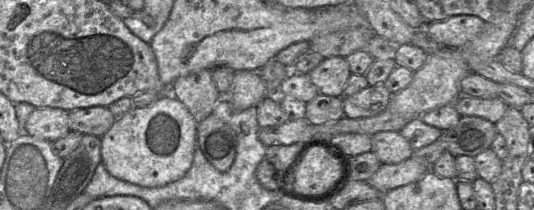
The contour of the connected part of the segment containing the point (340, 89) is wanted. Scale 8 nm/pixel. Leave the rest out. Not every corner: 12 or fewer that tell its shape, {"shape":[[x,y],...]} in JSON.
{"shape":[[345,57],[325,58],[308,77],[320,94],[343,97]]}

